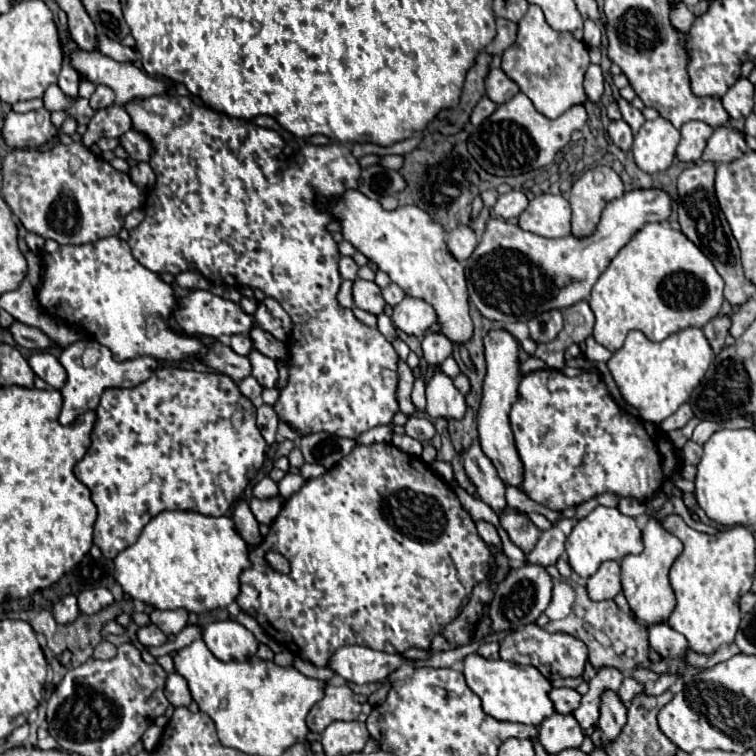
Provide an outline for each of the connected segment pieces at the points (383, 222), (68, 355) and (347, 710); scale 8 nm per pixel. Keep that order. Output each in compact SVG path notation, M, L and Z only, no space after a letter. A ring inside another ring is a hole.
M347 189L345 193L337 197L319 197L317 199L317 209L339 221L341 225L341 235L347 239L359 253L363 253L371 263L375 263L383 273L391 277L395 285L399 285L409 297L417 297L427 301L435 313L437 313L437 323L439 323L439 333L445 335L453 345L465 345L473 337L473 321L469 315L469 295L465 287L465 275L463 275L463 265L451 255L445 243L445 229L435 223L427 211L419 209L417 205L405 205L397 207L393 211L385 211L379 201L369 199L357 189Z
M93 338L79 340L77 343L69 345L67 349L63 349L61 355L59 355L59 363L67 371L67 381L61 387L61 395L63 395L63 407L61 407L61 413L59 413L59 423L61 425L73 423L73 419L79 413L95 411L97 405L99 405L99 397L101 397L101 393L105 389L133 389L139 383L147 381L151 377L151 373L155 371L155 367L159 365L153 357L137 357L137 359L129 359L129 361L117 363L111 357L111 351L103 345L99 345ZM88 346L99 349L101 356L95 365L84 367L82 357Z
M327 685L325 697L309 711L307 725L313 733L323 733L333 721L365 722L372 709L369 703L357 703L353 699L353 691L347 685Z

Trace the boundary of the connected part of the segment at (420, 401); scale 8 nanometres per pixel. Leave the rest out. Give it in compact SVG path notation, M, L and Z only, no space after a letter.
M421 369L421 377L415 381L413 385L413 393L411 393L411 399L415 403L415 407L419 411L425 409L425 369Z

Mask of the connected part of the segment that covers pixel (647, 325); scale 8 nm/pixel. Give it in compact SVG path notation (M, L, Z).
M647 223L647 225L615 255L615 259L609 263L609 267L605 269L605 273L603 273L603 275L599 277L599 281L593 285L591 301L589 301L589 305L591 305L593 313L595 313L593 337L595 337L597 343L601 343L603 347L607 347L611 353L615 353L615 351L619 351L619 349L623 347L623 341L625 341L627 333L633 331L633 329L641 331L649 341L655 341L655 343L657 343L657 341L663 341L663 339L667 339L669 335L673 335L673 333L677 333L677 331L681 331L681 329L685 329L685 327L703 327L711 317L715 317L715 315L719 313L721 303L723 303L723 279L721 279L721 275L715 271L713 263L711 263L681 231L673 231L671 227L663 227L663 223Z

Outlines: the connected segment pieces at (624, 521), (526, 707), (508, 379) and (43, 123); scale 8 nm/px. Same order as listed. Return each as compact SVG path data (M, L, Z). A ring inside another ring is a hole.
M595 507L587 517L583 517L571 531L571 535L565 541L565 551L569 555L569 565L577 575L583 579L591 577L603 561L621 561L625 555L637 555L643 551L641 531L635 525L633 517L623 515L615 507Z
M477 653L465 657L463 661L465 669L465 681L471 687L475 695L483 701L483 711L499 721L513 721L513 723L525 723L525 725L539 725L545 717L553 715L553 703L549 699L551 683L535 669L525 665L515 665L511 661L489 661Z
M493 329L485 335L485 361L487 361L487 375L483 383L483 399L479 407L479 443L483 453L495 465L501 481L505 485L513 485L521 489L523 485L523 463L515 449L511 425L509 425L509 411L517 399L517 385L519 385L519 359L517 359L517 341L505 329Z
M41 107L29 113L9 111L3 119L3 139L15 149L35 149L57 133L57 127L51 123L51 113Z

